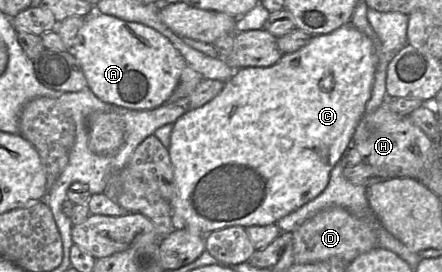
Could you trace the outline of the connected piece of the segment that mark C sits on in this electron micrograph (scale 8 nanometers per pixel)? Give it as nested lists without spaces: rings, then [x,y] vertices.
[[[348,23],[329,34],[313,36],[304,47],[284,54],[272,66],[234,69],[234,76],[226,81],[224,88],[214,99],[201,107],[186,111],[173,124],[168,152],[174,170],[174,195],[169,203],[175,230],[186,229],[194,235],[208,235],[232,226],[248,228],[272,225],[318,197],[327,187],[332,169],[352,146],[355,129],[365,115],[366,104],[371,98],[376,65],[373,41]]]

